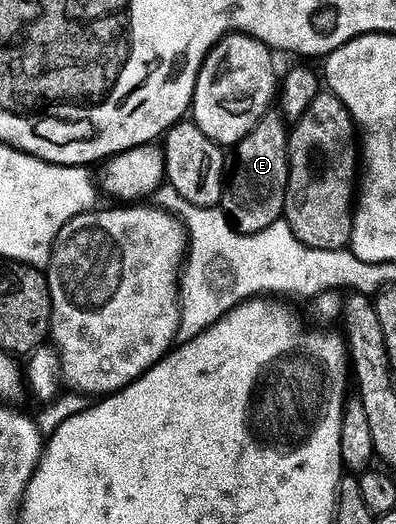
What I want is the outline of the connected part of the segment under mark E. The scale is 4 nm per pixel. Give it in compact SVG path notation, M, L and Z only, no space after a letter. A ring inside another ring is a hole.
M281 111L267 112L264 119L239 142L236 152L238 169L234 172L234 181L231 179L228 184L228 199L224 204L224 212L240 234L260 234L276 221L283 219L286 210L286 191L290 185L290 132Z

